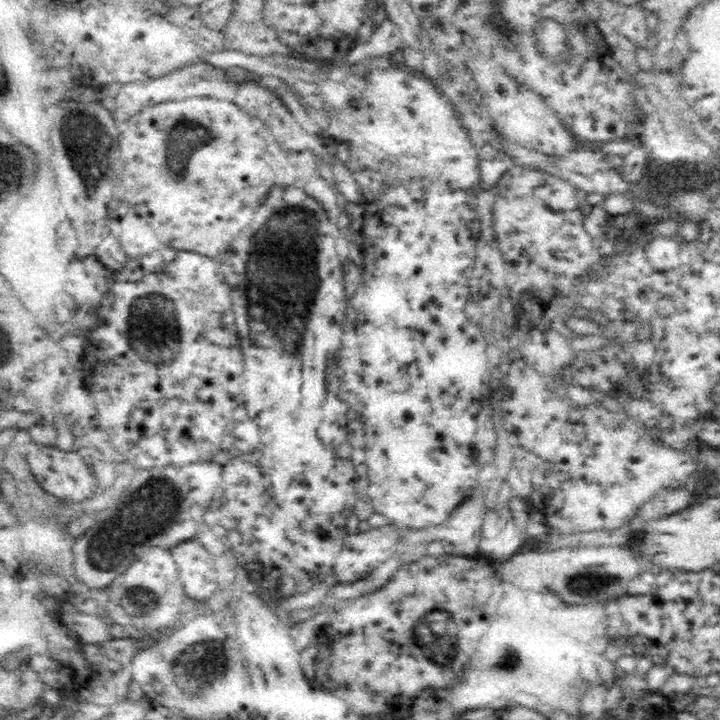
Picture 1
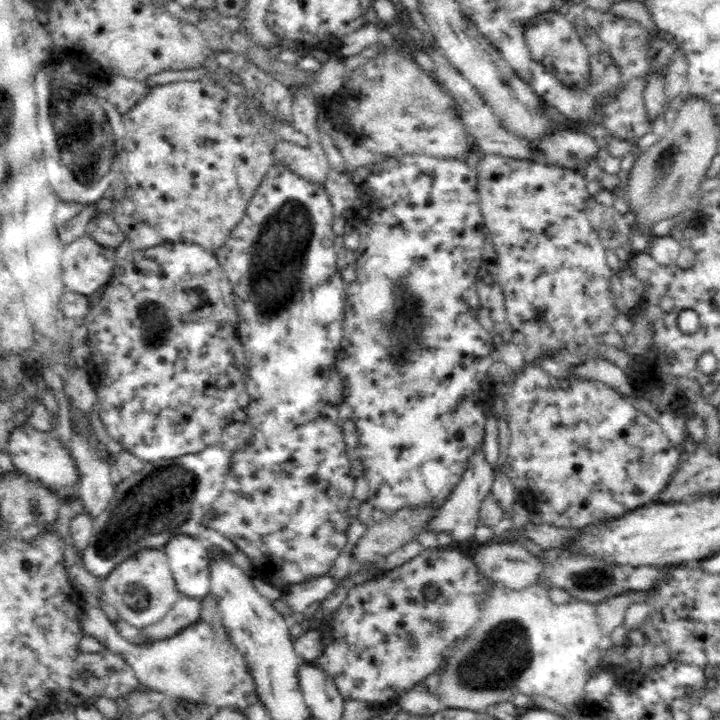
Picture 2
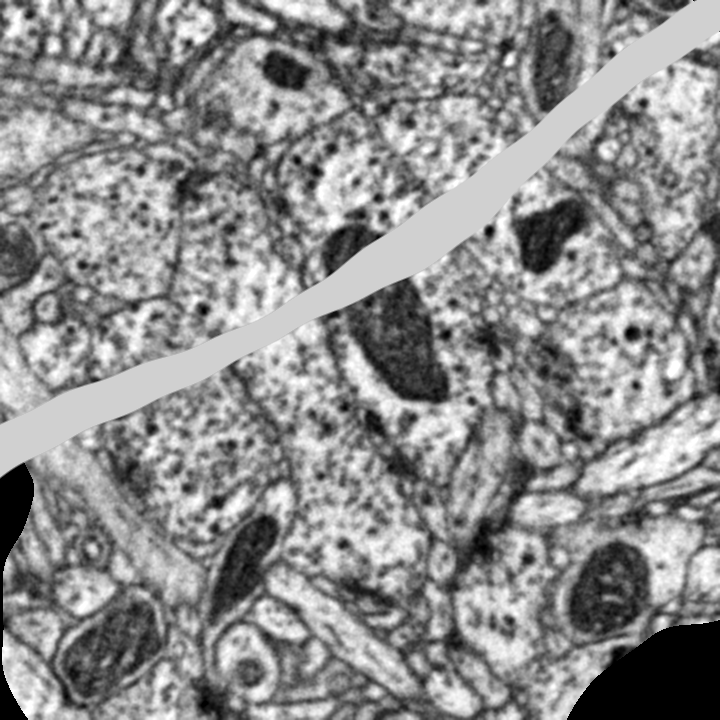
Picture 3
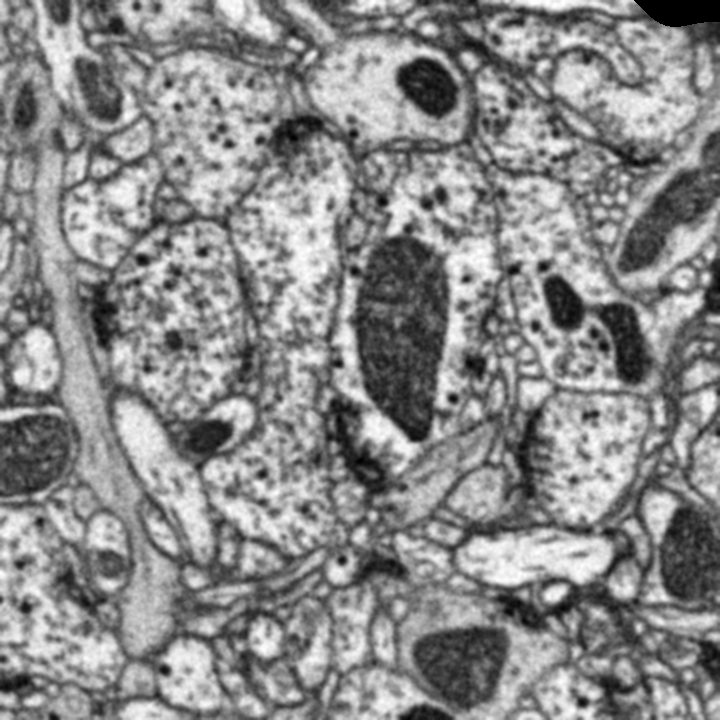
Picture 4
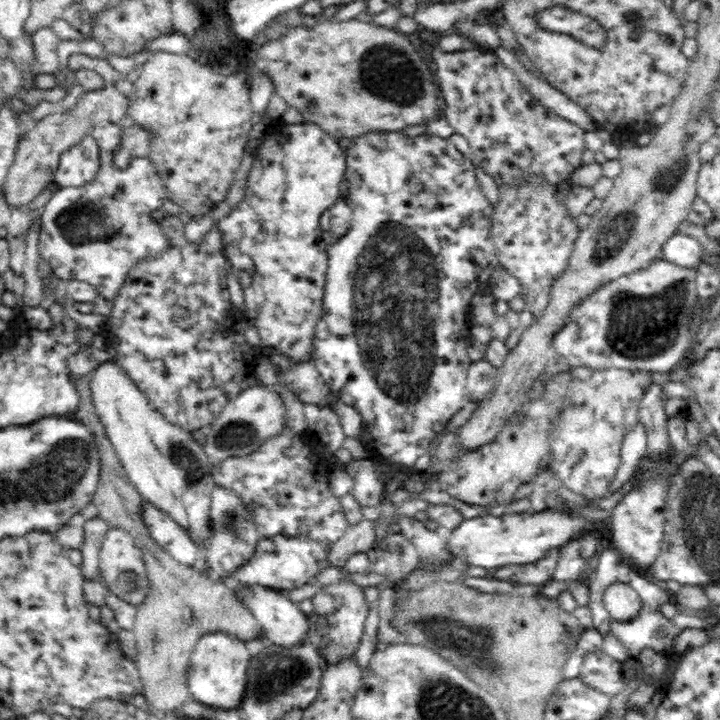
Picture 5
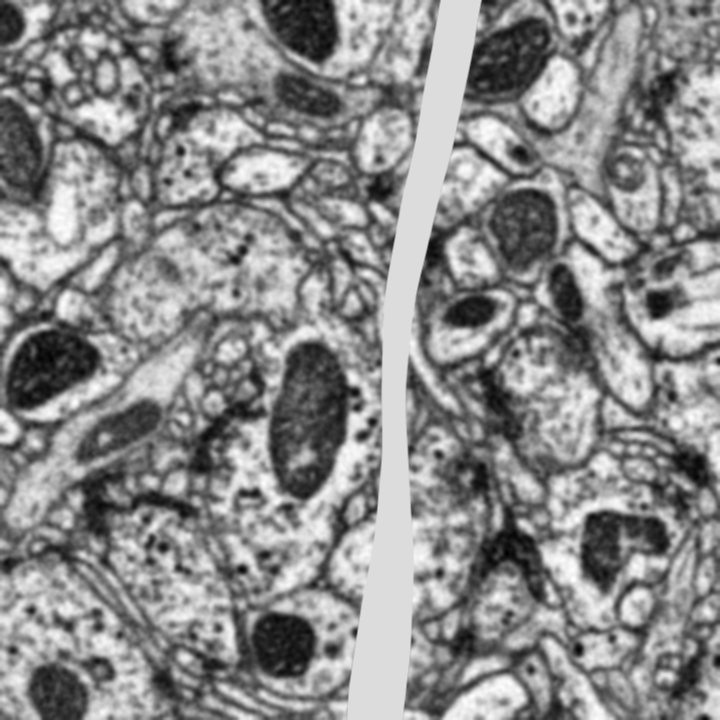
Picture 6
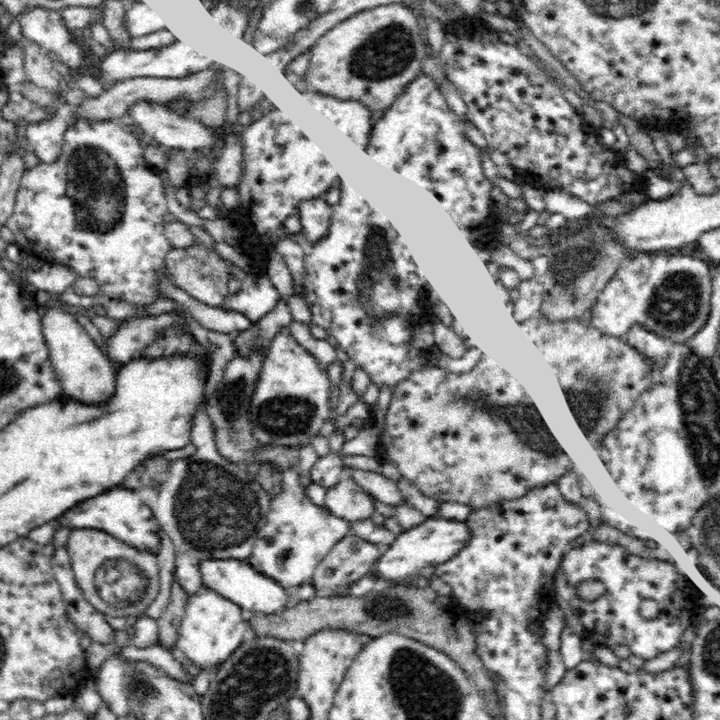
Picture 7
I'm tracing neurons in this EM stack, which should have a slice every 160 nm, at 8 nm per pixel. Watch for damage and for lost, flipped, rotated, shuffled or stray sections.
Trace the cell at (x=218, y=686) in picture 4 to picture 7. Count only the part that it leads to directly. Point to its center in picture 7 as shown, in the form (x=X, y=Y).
(x=212, y=629)

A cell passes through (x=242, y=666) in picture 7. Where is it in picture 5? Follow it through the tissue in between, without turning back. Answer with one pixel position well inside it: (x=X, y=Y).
(x=279, y=680)

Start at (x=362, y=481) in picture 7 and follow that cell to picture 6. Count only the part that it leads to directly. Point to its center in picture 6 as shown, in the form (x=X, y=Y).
(x=325, y=230)

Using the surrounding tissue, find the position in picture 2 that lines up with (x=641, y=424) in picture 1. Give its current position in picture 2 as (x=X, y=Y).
(x=641, y=424)

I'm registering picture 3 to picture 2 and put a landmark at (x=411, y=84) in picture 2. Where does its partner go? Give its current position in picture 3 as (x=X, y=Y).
(x=285, y=69)

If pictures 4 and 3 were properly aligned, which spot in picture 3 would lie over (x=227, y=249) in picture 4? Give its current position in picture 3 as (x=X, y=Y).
(x=181, y=313)

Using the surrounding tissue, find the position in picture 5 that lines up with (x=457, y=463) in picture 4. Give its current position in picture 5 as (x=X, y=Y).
(x=466, y=454)

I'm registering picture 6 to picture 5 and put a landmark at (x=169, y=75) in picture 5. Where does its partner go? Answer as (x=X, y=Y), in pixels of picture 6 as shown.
(x=535, y=668)

